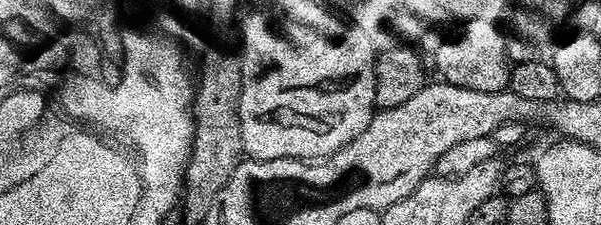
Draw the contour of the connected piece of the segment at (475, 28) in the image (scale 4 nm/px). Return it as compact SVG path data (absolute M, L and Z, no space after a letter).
M472 19L465 22L461 26L462 29L455 37L447 36L440 47L437 54L437 68L436 73L442 77L441 80L447 85L455 85L456 87L468 87L468 91L500 91L507 88L510 83L510 70L512 62L506 56L506 39L507 34L501 33L498 30L499 26L492 21L485 21L484 19Z

